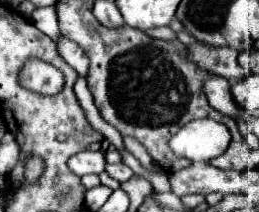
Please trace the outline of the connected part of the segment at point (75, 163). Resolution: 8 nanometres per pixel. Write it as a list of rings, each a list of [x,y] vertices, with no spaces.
[[[80,151],[80,153],[70,157],[68,167],[78,177],[88,175],[88,173],[100,175],[104,171],[104,167],[106,167],[106,159],[104,159],[102,151]]]

